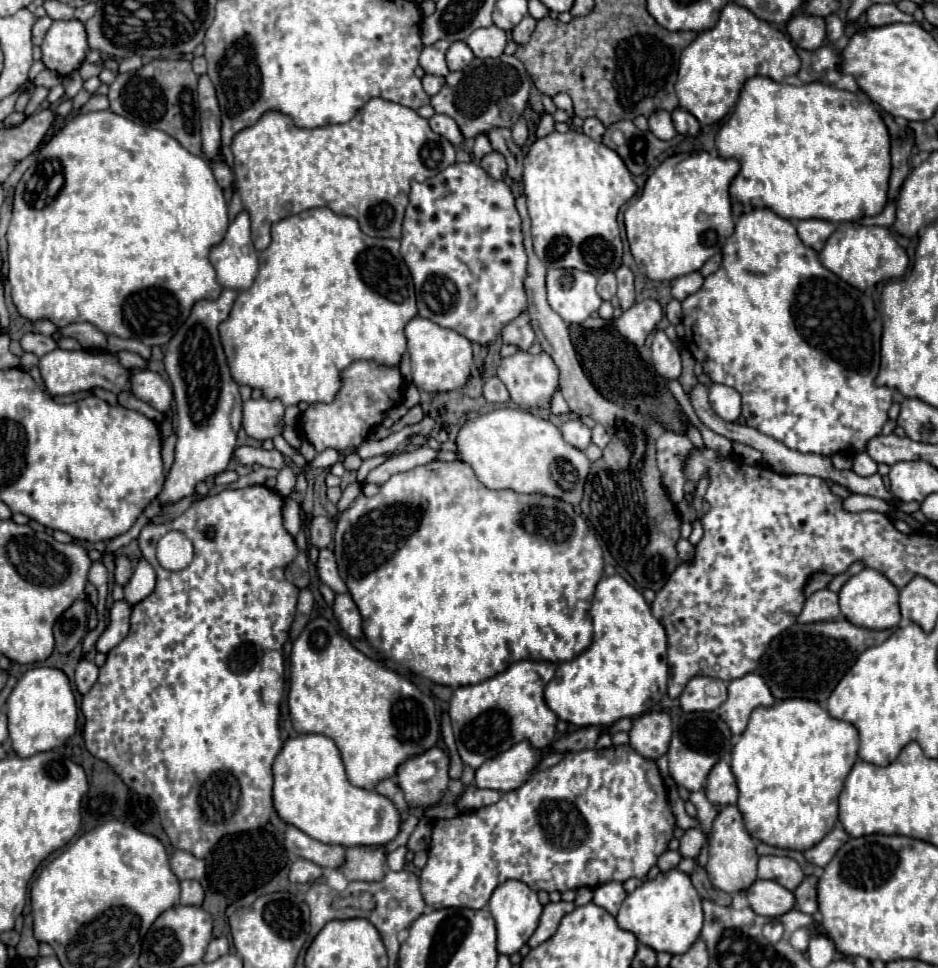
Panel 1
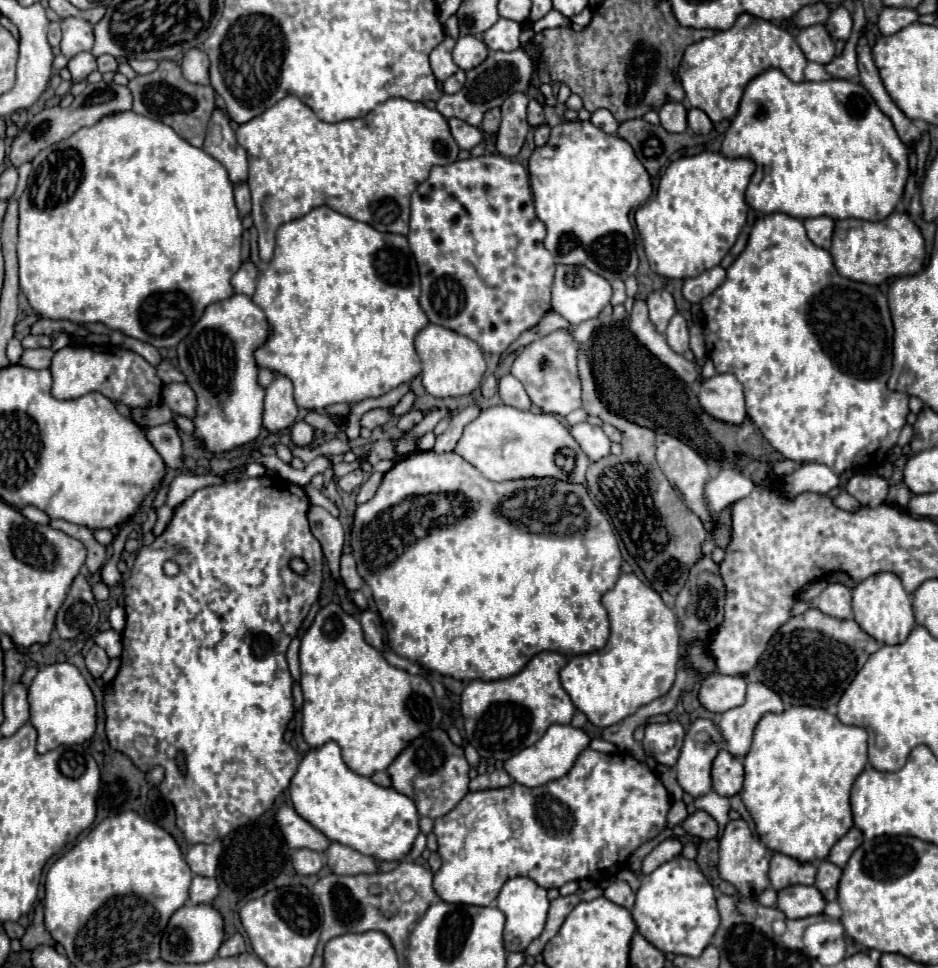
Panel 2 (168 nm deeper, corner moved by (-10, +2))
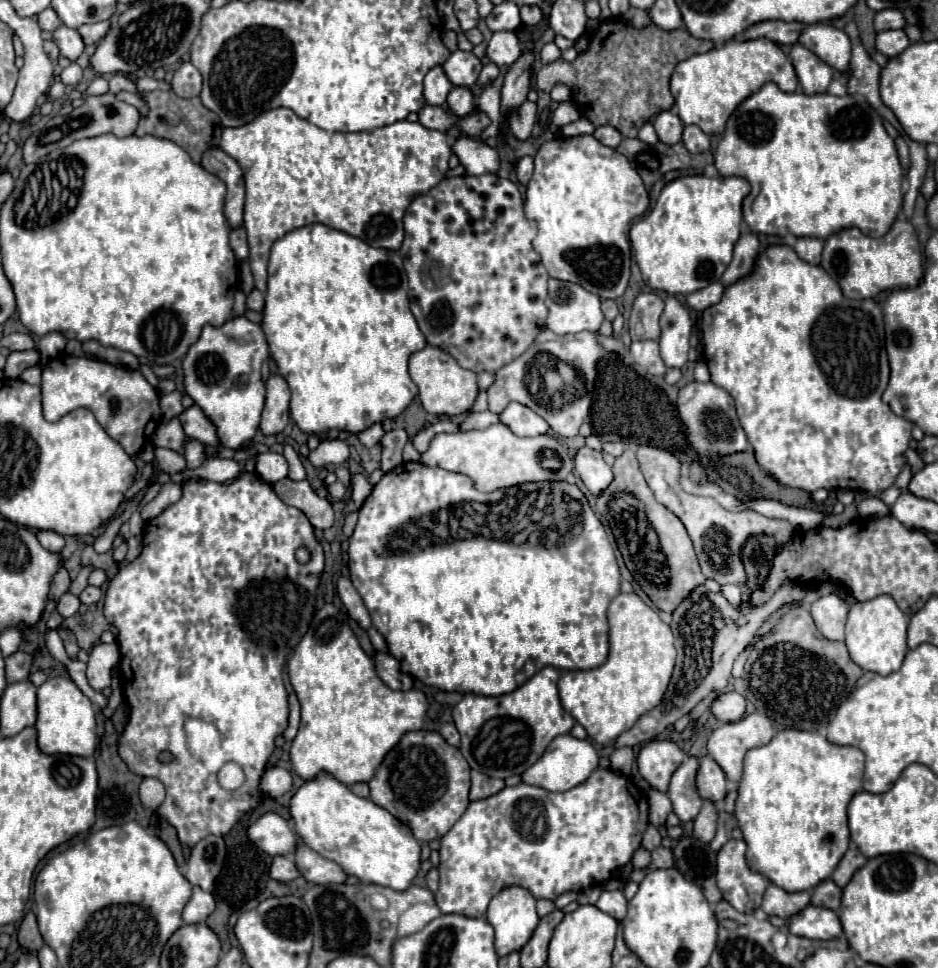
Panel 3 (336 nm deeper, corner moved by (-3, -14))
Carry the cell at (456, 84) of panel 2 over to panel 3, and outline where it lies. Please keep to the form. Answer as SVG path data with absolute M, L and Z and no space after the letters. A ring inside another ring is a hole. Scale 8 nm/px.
M455 86L447 96L447 106L457 116L467 116L469 112L473 112L473 108L475 108L473 104L475 104L475 98L473 98L473 92L469 88Z

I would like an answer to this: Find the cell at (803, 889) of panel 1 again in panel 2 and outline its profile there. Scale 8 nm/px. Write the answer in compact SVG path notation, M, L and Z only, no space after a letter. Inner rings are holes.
M828 860L820 862L818 874L816 874L816 884L814 884L814 886L822 892L822 896L826 898L826 902L836 900L840 876L842 876L842 870L840 870L836 864L832 864L832 862L828 862Z

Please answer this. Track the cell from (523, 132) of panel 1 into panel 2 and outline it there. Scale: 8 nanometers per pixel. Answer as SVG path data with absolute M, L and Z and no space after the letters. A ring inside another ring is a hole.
M530 100L528 104L528 124L530 126L540 126L544 122L544 108L536 100Z

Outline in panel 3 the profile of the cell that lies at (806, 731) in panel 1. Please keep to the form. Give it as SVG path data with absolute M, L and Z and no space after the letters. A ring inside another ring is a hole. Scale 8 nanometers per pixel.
M781 730L765 746L745 754L745 772L737 788L735 818L747 842L747 864L787 892L811 890L827 880L849 846L847 804L861 790L863 752L831 744L819 732Z

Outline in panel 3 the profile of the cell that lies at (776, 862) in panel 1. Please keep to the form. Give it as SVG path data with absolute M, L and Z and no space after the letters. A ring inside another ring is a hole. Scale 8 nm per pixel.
M769 884L763 896L763 910L765 914L775 914L781 918L789 918L791 914L803 910L809 904L809 892L787 892L775 884Z

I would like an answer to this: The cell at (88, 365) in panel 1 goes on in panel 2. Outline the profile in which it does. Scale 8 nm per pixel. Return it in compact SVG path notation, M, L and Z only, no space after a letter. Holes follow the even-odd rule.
M66 346L52 358L50 372L54 378L52 396L58 400L80 398L88 392L102 392L110 400L116 400L128 408L152 408L162 402L162 380L156 368L148 364L136 352L124 348L100 348L100 346Z

